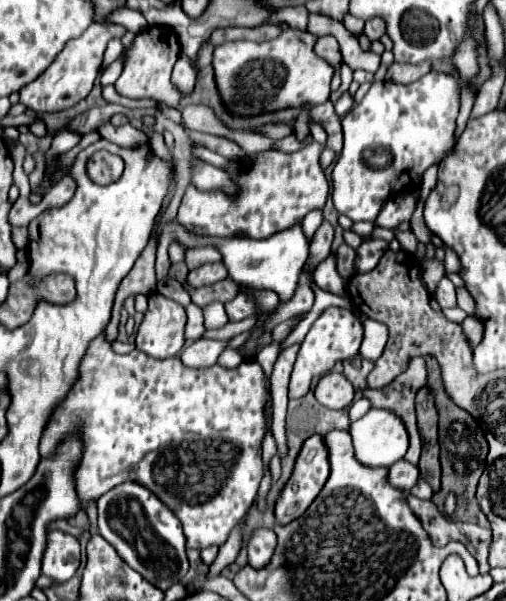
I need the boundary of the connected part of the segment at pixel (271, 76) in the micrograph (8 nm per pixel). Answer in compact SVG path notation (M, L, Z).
M285 29L277 39L265 43L229 41L213 51L215 81L219 93L237 115L257 115L285 107L301 107L305 103L325 103L329 99L329 83L335 69L315 53L317 37L301 29Z

